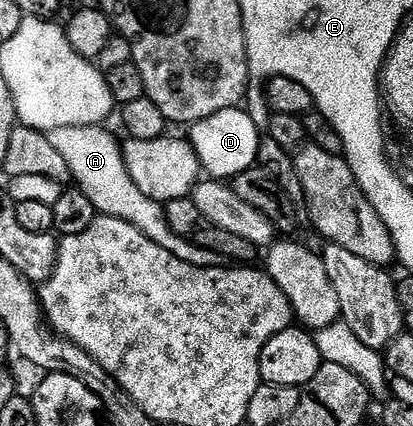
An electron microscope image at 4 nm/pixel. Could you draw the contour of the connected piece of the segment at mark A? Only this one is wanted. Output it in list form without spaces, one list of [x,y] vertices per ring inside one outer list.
[[[67,128],[47,134],[49,143],[60,152],[65,163],[69,163],[71,176],[79,183],[82,194],[94,203],[96,210],[102,216],[117,217],[153,239],[158,246],[163,247],[182,262],[205,270],[226,268],[229,263],[224,253],[207,250],[194,245],[189,240],[175,234],[167,220],[166,210],[158,201],[150,198],[139,189],[129,175],[127,161],[123,157],[122,146],[116,139],[103,132],[102,128]]]

